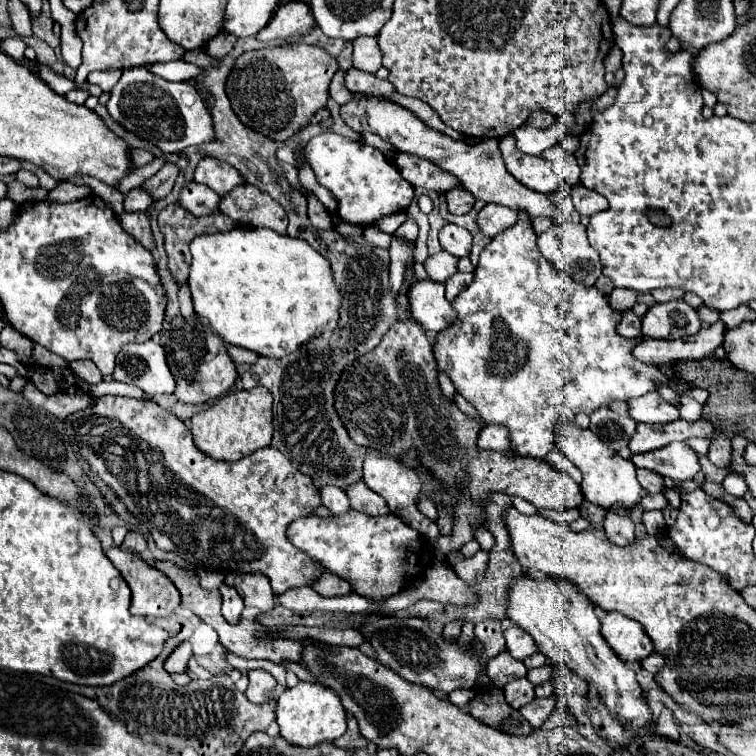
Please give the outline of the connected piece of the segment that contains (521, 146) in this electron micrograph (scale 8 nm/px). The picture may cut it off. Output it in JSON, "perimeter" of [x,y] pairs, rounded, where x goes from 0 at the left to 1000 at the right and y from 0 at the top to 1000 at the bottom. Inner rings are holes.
{"perimeter":[[[734,160],[729,168],[718,172],[692,165],[684,173],[679,173],[684,197],[697,205],[716,205],[734,189],[741,189],[750,179],[749,168],[745,168],[745,163],[739,160]]]}

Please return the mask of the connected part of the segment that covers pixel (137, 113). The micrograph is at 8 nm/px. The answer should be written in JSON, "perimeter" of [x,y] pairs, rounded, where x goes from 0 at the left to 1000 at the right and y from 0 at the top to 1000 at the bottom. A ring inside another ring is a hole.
{"perimeter":[[[194,89],[163,94],[155,112],[147,118],[142,147],[165,171],[200,187],[218,202],[237,202],[245,194],[271,189],[271,184],[279,184],[282,179],[279,155],[274,152],[269,128],[258,120],[258,115],[247,107],[218,107],[202,99]]]}

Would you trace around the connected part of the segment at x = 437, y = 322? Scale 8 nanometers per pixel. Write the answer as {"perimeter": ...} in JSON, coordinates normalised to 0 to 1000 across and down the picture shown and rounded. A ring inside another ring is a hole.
{"perimeter":[[[546,369],[538,382],[544,419],[565,433],[567,446],[591,435],[602,425],[602,411],[589,396],[586,374],[570,369]]]}

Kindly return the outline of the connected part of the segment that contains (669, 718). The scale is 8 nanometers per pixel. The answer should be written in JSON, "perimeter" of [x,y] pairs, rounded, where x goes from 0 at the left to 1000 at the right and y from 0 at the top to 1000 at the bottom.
{"perimeter":[[[880,935],[877,938],[877,946],[872,948],[869,959],[866,959],[866,970],[869,972],[877,972],[882,978],[890,978],[890,980],[898,980],[901,972],[898,972],[898,959],[890,954],[890,943]]]}

